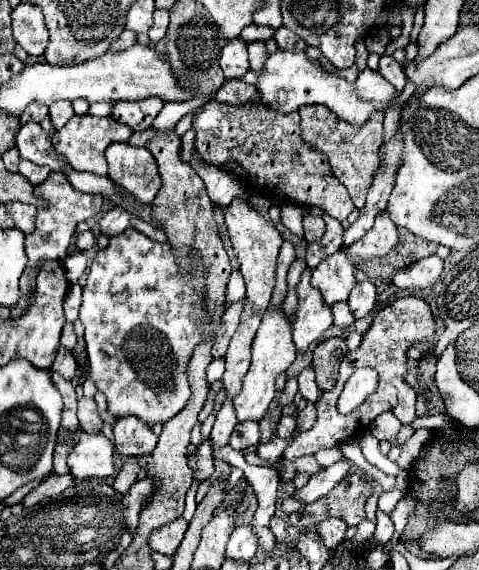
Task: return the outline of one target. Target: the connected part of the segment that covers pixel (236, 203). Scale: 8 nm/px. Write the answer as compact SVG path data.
M234 197L232 203L228 207L224 207L224 223L228 229L228 237L232 241L232 249L236 253L236 259L240 263L238 271L242 273L244 281L246 281L246 297L244 297L244 311L242 311L242 319L240 325L234 333L234 337L230 339L230 347L226 353L226 371L222 377L222 389L226 391L226 399L216 415L214 427L212 427L212 441L216 447L228 445L230 433L236 425L236 409L232 407L232 399L242 391L242 377L246 375L248 367L250 367L250 347L252 347L252 339L258 331L260 319L270 303L270 295L274 289L274 275L276 275L276 259L278 259L278 251L282 245L282 235L280 231L274 227L272 221L264 219L246 199L242 197Z

